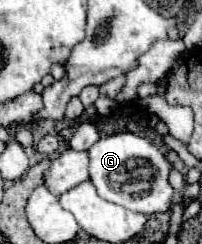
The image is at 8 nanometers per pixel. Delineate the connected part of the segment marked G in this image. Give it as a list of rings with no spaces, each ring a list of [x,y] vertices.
[[[126,131],[102,137],[88,149],[88,153],[90,153],[90,181],[104,199],[122,205],[134,213],[142,213],[146,217],[170,211],[176,197],[176,191],[168,181],[172,163],[154,143],[136,133]]]

